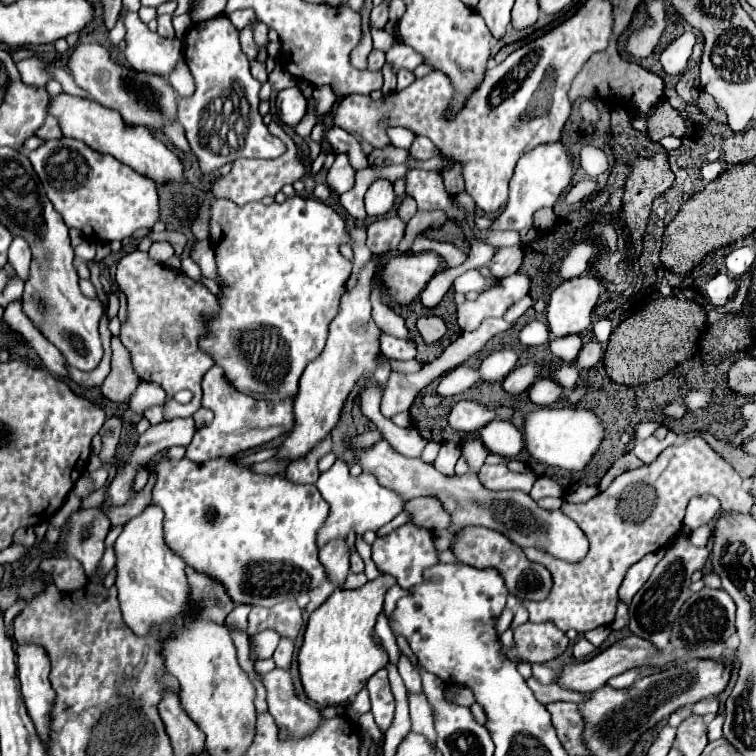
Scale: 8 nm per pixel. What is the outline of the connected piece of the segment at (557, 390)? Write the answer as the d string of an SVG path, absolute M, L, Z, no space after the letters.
M544 376L544 378L538 378L532 384L528 396L530 396L532 402L536 402L540 406L550 406L550 404L554 404L562 396L562 388L552 378Z

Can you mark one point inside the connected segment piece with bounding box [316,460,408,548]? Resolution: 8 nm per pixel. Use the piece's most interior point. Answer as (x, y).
(359, 504)

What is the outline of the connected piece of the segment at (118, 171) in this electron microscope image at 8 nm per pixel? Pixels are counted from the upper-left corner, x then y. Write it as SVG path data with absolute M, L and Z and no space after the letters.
M56 138L46 140L40 148L30 152L30 162L46 190L46 196L54 204L54 208L62 214L68 228L78 228L84 238L94 242L112 242L112 240L124 240L124 236L130 236L138 228L152 228L158 220L158 192L150 178L140 176L130 166L124 166L110 154L100 154L98 150L92 150L90 146L84 146L84 142L74 138Z

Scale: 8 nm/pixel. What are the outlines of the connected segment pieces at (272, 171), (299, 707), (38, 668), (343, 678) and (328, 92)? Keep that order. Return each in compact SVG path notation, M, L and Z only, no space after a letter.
M270 122L268 124L268 130L278 136L280 140L284 140L286 144L286 152L280 156L280 158L274 158L274 160L236 160L234 162L234 168L228 176L222 176L218 178L214 184L212 184L212 190L216 196L220 198L228 198L232 202L236 202L238 206L244 206L246 202L258 202L262 200L264 196L276 196L278 190L284 186L284 184L294 184L296 180L302 180L306 174L308 174L308 168L304 166L304 162L300 160L299 149L292 142L292 138L284 132L284 128L278 124L278 122Z
M276 668L274 672L264 674L262 684L268 692L268 712L280 726L280 734L284 734L284 738L302 738L304 734L312 734L312 730L320 728L320 722L324 720L322 710L296 694L288 672Z
M20 644L16 648L18 656L18 678L22 682L22 694L28 714L36 726L42 742L48 742L48 710L54 700L54 690L50 686L50 658L42 646Z
M378 576L376 580L368 580L364 586L356 588L356 590L334 590L330 594L330 598L310 614L306 632L304 632L304 644L300 648L298 654L298 668L300 668L300 676L302 676L302 684L304 690L308 694L310 700L326 706L326 704L340 704L350 700L352 696L356 696L368 682L368 678L380 670L380 666L388 664L388 652L384 650L384 646L380 646L374 638L374 626L376 626L376 618L382 612L382 604L384 604L384 596L388 592L390 586L394 586L396 580L392 576Z
M320 86L320 88L316 88L314 98L316 98L316 102L318 102L316 110L318 110L318 114L320 114L320 116L328 114L328 112L332 110L332 106L336 104L336 100L338 100L336 92L332 90L332 86Z

